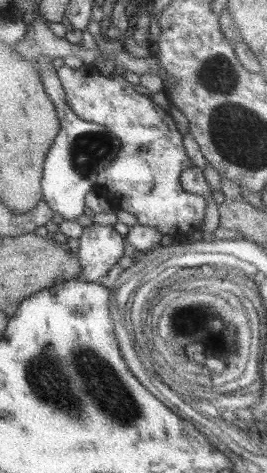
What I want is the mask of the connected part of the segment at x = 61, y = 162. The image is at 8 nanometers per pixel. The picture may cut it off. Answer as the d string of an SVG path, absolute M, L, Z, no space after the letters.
M39 57L35 64L40 68L40 80L60 119L59 135L49 147L44 160L41 179L42 200L49 205L49 209L53 210L54 214L63 215L63 220L77 221L79 215L85 210L85 196L96 184L99 171L118 155L121 143L105 126L87 122L77 117L71 110L71 107L67 105L65 90L61 87L53 60Z

